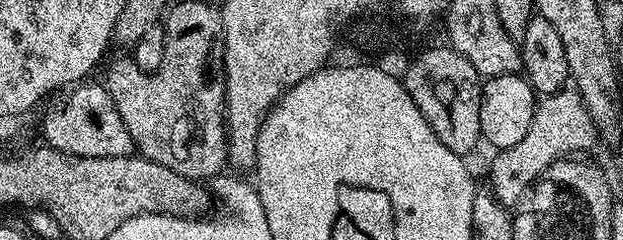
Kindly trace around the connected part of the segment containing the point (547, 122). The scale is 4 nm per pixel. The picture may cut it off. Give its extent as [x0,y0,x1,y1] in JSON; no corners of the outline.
[489,86,599,206]

